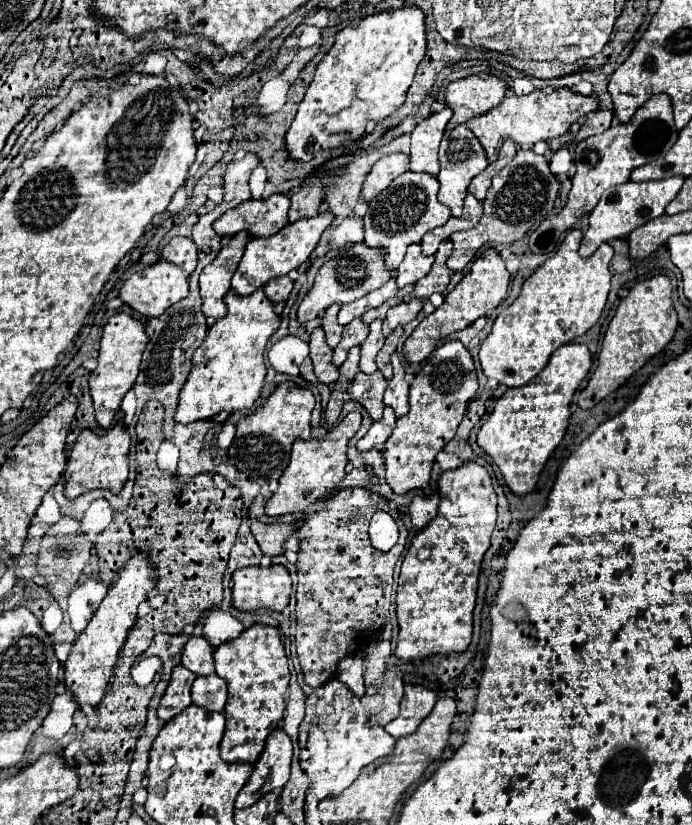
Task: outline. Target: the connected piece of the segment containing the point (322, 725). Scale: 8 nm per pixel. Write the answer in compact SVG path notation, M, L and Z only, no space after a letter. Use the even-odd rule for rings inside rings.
M330 680L322 688L322 696L316 702L314 718L310 722L306 748L300 754L300 766L310 778L310 788L318 788L318 796L322 792L322 798L338 796L344 788L348 788L360 770L368 764L372 764L378 758L384 758L394 748L394 738L378 724L370 722L364 714L364 708L358 698L346 688L346 684L338 680Z

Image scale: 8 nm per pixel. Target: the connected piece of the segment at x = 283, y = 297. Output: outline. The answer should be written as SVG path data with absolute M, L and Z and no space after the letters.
M278 276L278 280L270 280L270 284L266 284L264 292L274 304L286 302L292 292L292 280L288 276Z

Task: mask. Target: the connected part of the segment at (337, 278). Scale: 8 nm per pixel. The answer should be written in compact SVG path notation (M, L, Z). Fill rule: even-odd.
M364 242L346 246L342 250L336 252L336 256L328 258L322 268L316 274L314 286L308 292L308 296L304 296L300 308L298 308L298 320L302 324L314 320L316 316L320 316L330 304L346 304L352 300L358 300L362 296L366 296L372 290L378 290L382 284L386 284L392 278L392 272L388 268L384 268L384 252L380 248L370 248Z

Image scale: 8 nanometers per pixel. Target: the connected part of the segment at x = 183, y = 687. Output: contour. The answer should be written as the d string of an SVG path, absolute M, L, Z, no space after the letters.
M180 664L172 670L172 680L170 680L170 684L160 700L160 706L158 706L158 720L162 724L192 704L190 688L192 688L194 678L196 676Z

